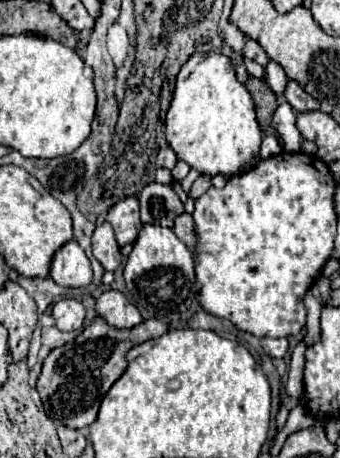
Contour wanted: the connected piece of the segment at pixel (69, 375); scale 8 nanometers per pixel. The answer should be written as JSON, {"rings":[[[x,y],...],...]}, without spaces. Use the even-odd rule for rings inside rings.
{"rings":[[[96,316],[84,328],[84,332],[76,336],[74,342],[54,348],[44,360],[42,374],[38,378],[36,388],[40,392],[40,398],[42,398],[42,404],[46,406],[48,416],[70,428],[90,426],[98,416],[98,408],[104,396],[128,368],[128,360],[126,360],[128,350],[152,338],[160,338],[166,332],[168,332],[168,324],[156,318],[144,320],[134,328],[120,330],[110,326],[102,316]]]}

